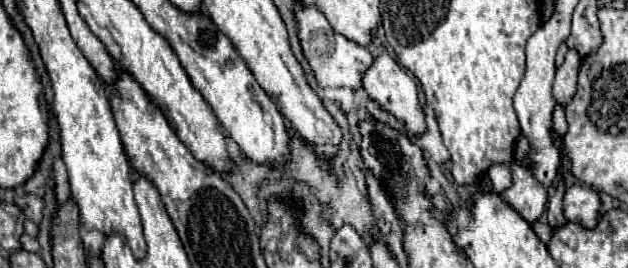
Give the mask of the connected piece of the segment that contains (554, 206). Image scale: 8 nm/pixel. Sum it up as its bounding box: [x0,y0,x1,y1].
[547,178,566,228]

